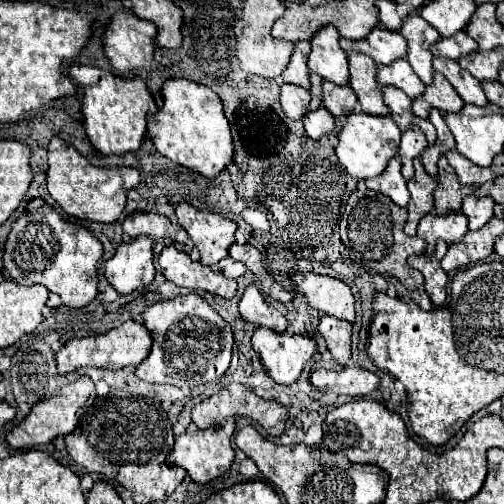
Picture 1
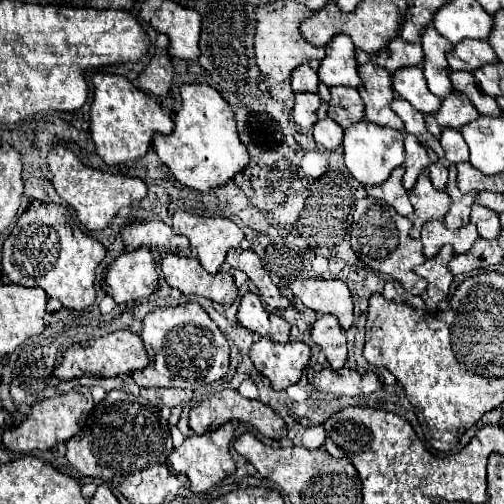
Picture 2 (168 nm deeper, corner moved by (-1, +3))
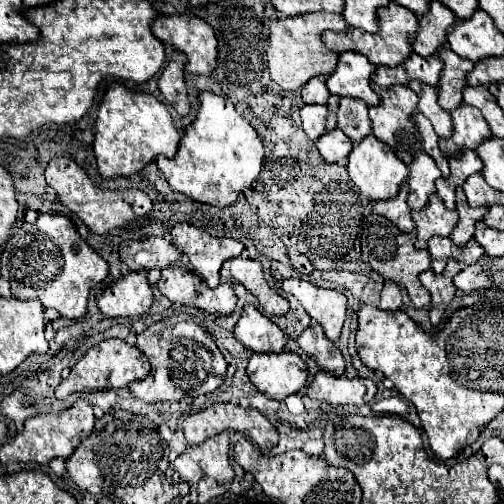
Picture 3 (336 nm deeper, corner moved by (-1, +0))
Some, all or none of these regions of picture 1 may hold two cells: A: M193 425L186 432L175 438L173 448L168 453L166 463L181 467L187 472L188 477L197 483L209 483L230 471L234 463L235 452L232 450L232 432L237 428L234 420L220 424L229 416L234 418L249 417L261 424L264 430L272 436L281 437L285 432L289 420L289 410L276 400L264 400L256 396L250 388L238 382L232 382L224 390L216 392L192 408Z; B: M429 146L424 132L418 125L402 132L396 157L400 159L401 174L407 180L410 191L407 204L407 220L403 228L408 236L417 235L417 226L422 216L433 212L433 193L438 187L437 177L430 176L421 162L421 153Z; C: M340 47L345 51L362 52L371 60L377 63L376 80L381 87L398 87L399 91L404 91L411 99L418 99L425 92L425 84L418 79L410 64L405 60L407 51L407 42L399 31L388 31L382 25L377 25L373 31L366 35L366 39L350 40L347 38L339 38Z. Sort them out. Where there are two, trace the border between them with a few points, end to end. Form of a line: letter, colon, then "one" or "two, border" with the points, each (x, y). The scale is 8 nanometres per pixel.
A: two, border (219, 424), (204, 428), (192, 426)
B: two, border (419, 158), (412, 162), (413, 176), (407, 181)
C: two, border (404, 57), (402, 56), (392, 62), (377, 65)

